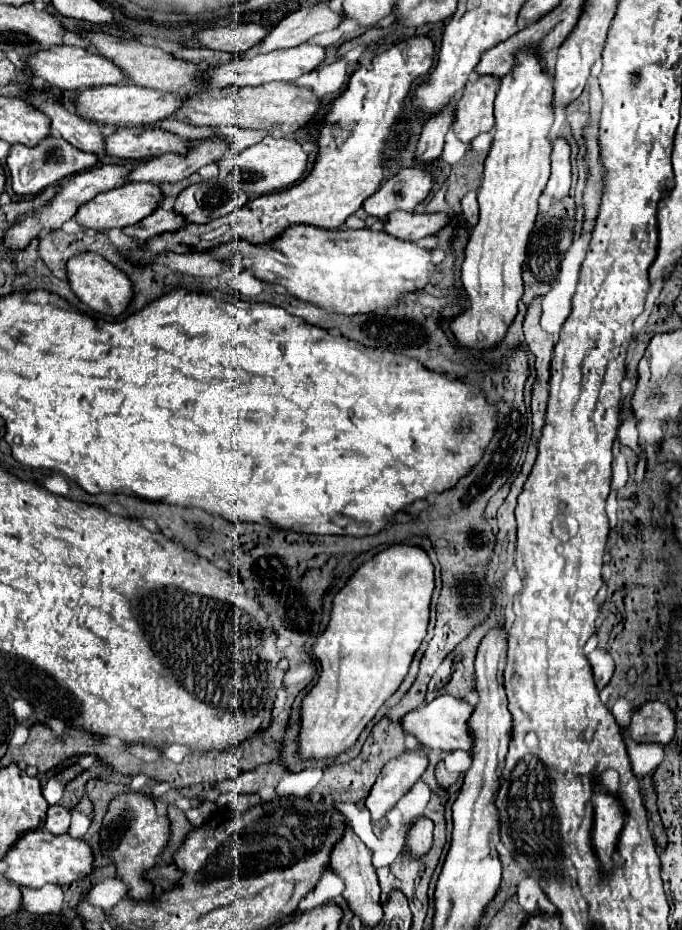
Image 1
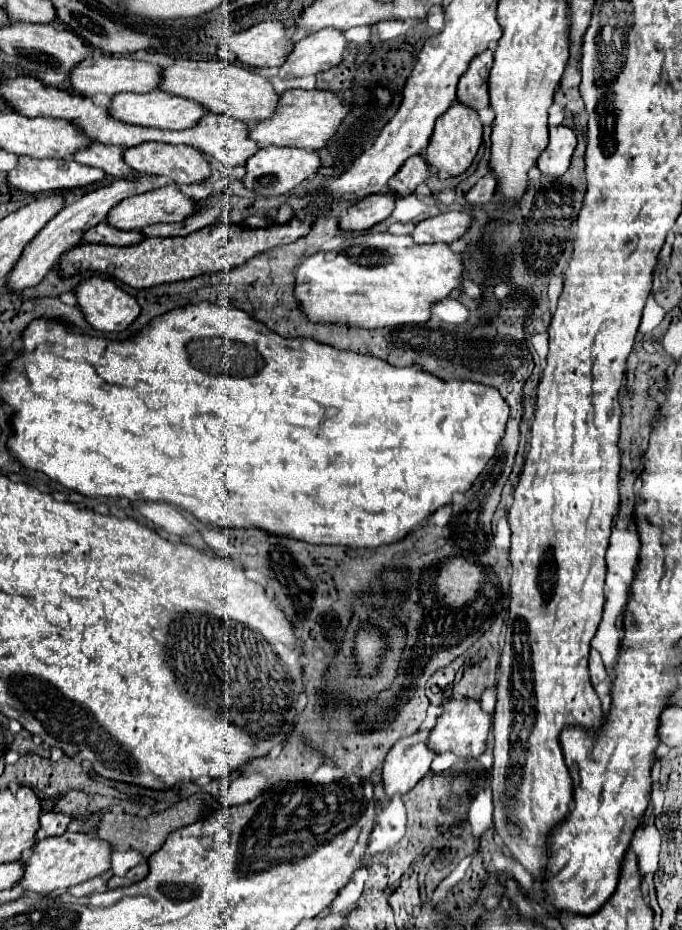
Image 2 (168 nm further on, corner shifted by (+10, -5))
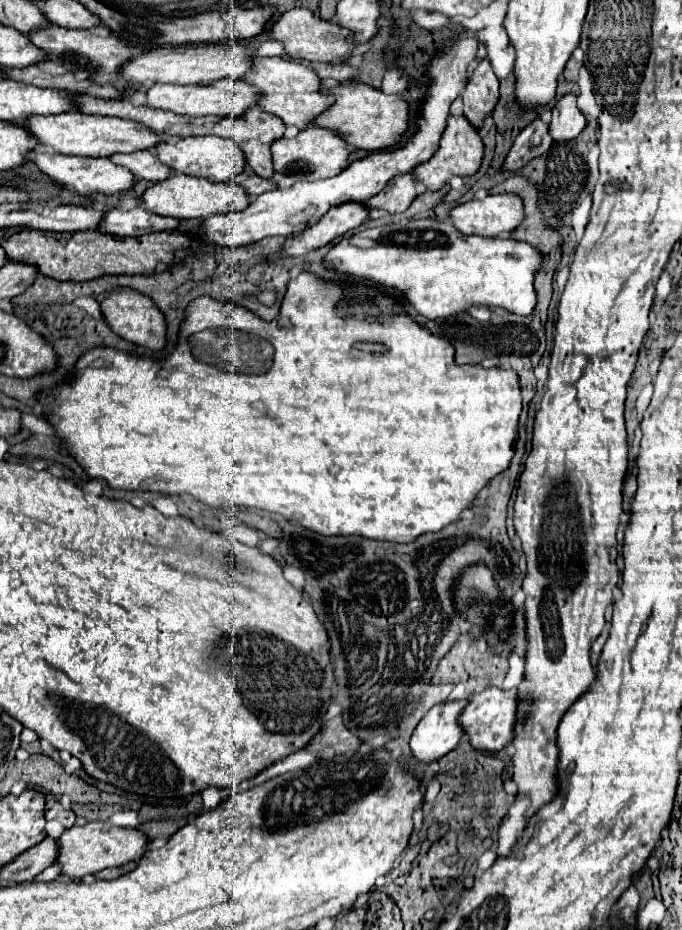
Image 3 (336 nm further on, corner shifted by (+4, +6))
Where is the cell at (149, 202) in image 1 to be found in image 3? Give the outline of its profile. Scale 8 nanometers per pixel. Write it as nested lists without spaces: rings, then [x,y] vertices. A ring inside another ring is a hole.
[[[173,174],[165,182],[157,182],[155,186],[151,186],[143,196],[143,204],[151,212],[183,220],[183,218],[207,218],[213,214],[241,212],[249,206],[249,196],[247,196],[247,190],[235,182],[215,184],[187,174]]]

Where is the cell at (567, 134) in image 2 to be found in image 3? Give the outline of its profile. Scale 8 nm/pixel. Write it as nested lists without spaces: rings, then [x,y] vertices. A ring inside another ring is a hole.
[[[567,92],[553,106],[553,120],[549,132],[553,140],[571,140],[577,138],[583,128],[585,128],[585,116],[577,108],[577,94]]]

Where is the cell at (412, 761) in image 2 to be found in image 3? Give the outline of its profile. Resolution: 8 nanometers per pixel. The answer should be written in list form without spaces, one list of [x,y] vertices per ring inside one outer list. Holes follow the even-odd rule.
[[[469,698],[463,700],[445,700],[435,704],[423,720],[417,724],[411,736],[411,752],[419,762],[433,762],[457,748],[463,738],[459,724],[461,710],[469,704]]]

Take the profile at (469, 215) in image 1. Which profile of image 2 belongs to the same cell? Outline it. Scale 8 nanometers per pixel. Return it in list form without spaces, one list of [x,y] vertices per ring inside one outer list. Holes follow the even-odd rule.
[[[485,175],[465,193],[465,199],[471,205],[485,205],[491,201],[493,193],[495,193],[495,179],[493,179],[493,175]]]

